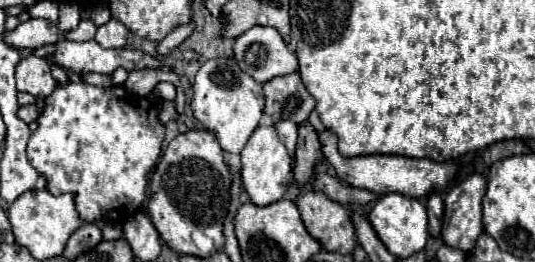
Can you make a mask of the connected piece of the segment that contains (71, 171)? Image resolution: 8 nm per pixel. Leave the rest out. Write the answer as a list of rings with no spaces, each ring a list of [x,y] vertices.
[[[70,82],[58,86],[48,98],[38,128],[28,142],[28,158],[34,168],[46,176],[50,194],[70,192],[76,202],[76,210],[84,222],[118,222],[124,224],[132,218],[146,200],[148,174],[158,160],[164,140],[164,126],[158,120],[158,108],[136,94],[130,94],[124,86],[98,88],[86,82]]]

